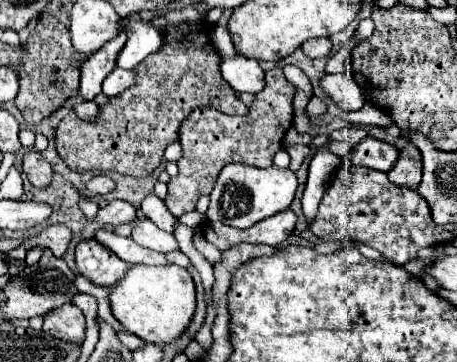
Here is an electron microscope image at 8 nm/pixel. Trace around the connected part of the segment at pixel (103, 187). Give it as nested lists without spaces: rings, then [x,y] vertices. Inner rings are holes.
[[[96,175],[86,187],[92,195],[106,195],[106,193],[112,193],[116,189],[116,183],[114,183],[114,179],[110,179],[106,175]]]

